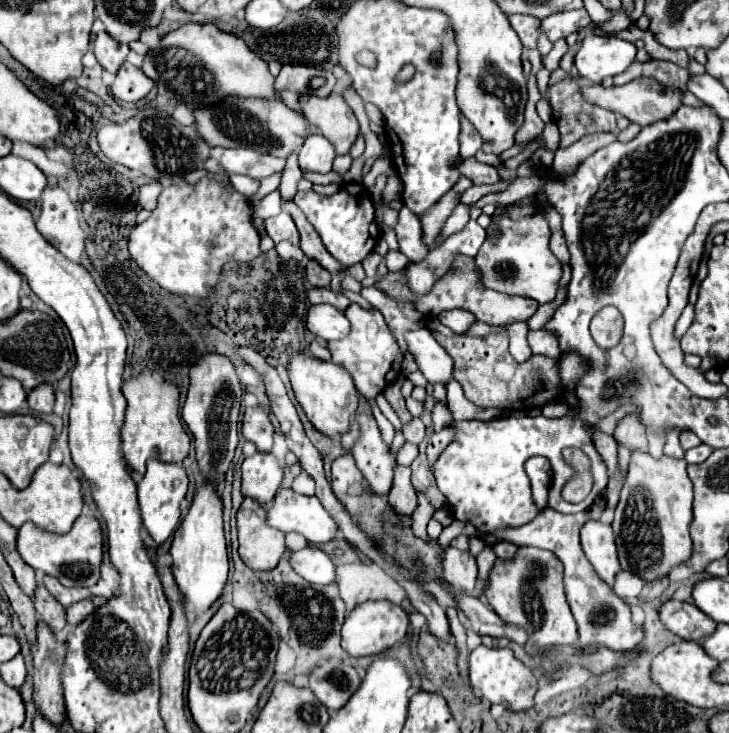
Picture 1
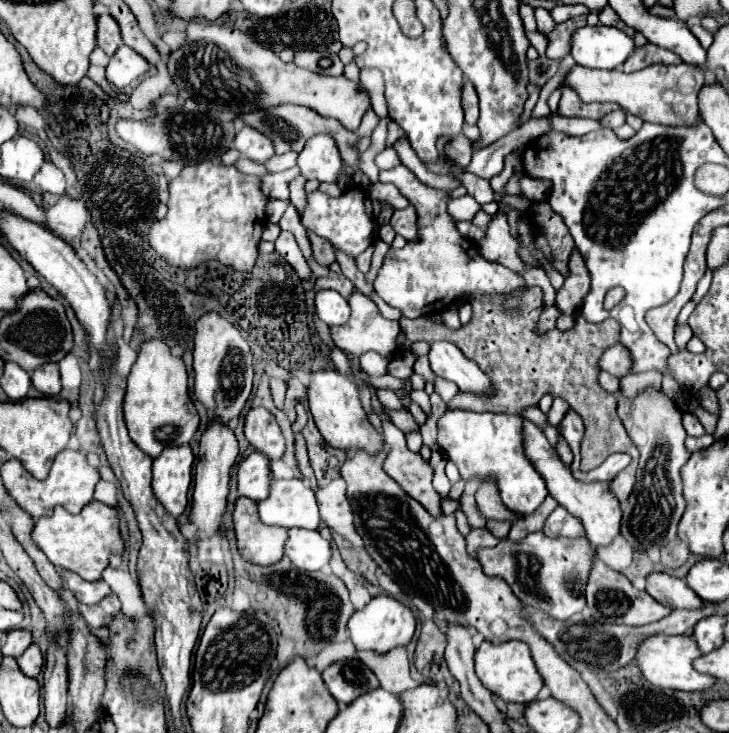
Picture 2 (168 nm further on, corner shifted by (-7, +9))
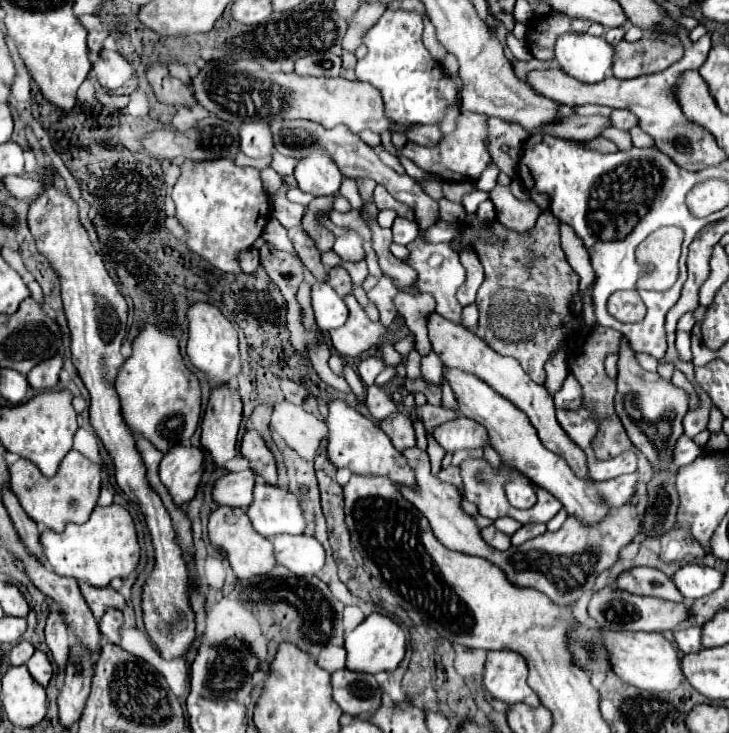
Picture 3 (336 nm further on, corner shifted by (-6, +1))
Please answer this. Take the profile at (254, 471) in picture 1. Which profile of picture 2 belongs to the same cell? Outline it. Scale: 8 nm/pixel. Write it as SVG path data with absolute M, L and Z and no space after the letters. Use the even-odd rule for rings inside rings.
M254 451L238 467L236 473L238 495L250 497L254 501L262 501L264 497L268 497L270 479L272 479L270 461L262 453Z

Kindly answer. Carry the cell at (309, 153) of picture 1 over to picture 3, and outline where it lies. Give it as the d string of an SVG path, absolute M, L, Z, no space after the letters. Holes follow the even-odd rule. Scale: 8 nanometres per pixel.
M315 149L311 155L303 157L295 167L295 181L297 187L311 193L313 197L319 195L333 195L339 191L343 175L335 167L333 159L325 149Z

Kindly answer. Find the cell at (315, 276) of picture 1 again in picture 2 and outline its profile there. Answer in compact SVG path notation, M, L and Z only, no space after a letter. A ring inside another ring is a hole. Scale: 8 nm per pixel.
M308 233L310 237L310 243L312 243L312 251L314 251L314 259L320 263L320 265L330 265L334 263L334 247L328 239L324 237L316 237L316 233Z

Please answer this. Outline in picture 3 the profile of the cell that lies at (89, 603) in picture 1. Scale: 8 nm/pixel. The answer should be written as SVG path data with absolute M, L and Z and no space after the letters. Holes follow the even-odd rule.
M107 609L107 613L99 619L99 631L107 637L109 643L117 643L121 623L123 623L121 611L119 609Z

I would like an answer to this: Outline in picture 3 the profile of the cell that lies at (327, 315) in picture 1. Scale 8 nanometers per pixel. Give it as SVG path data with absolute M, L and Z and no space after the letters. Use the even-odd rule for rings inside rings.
M315 283L311 289L313 295L313 311L315 311L315 319L317 325L323 333L341 327L347 321L347 307L343 303L343 299L331 289L331 285L323 283Z

